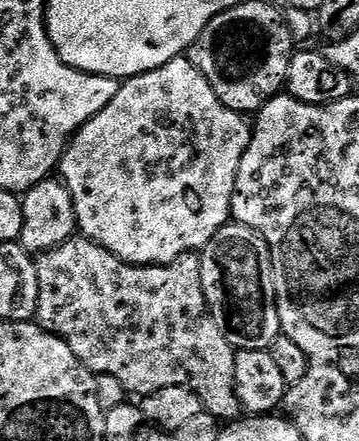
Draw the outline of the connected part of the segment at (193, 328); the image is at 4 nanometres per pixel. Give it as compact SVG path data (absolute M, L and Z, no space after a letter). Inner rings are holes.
M75 236L64 244L52 248L46 254L37 255L36 265L38 267L38 283L40 284L40 296L38 297L38 312L36 321L42 329L49 334L55 334L62 338L72 352L76 352L76 360L84 364L97 376L107 374L116 376L120 384L124 384L127 395L145 396L152 392L160 392L160 388L188 388L202 402L205 413L218 419L219 423L229 424L243 417L242 405L238 403L236 390L234 388L234 356L233 350L224 340L224 336L216 328L216 324L210 318L210 311L206 309L206 297L202 292L202 281L200 280L200 258L197 253L185 254L167 266L132 266L127 262L121 262L118 257L95 244L90 238Z

